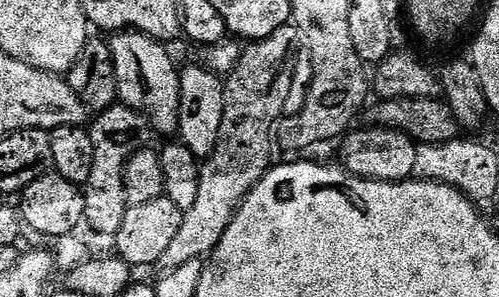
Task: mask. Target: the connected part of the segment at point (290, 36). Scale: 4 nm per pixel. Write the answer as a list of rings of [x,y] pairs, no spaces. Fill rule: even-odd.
[[[286,25],[266,39],[250,42],[242,50],[241,59],[228,72],[223,83],[225,100],[217,143],[200,164],[194,203],[184,212],[175,238],[156,263],[162,272],[174,271],[187,261],[204,260],[210,255],[219,245],[242,201],[268,173],[274,162],[275,128],[283,116],[283,105],[291,90],[293,70],[302,43],[297,28]]]

